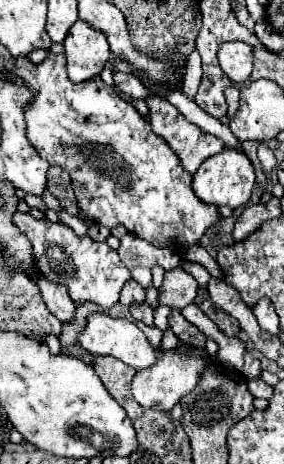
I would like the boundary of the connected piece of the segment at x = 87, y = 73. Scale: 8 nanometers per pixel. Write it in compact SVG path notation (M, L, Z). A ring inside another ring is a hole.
M78 19L68 37L64 39L66 47L66 69L68 77L74 83L82 83L98 75L110 59L110 49L104 33L92 29L88 23Z

